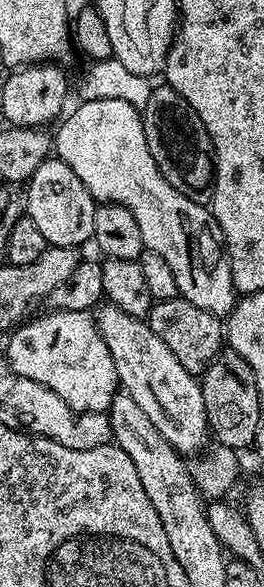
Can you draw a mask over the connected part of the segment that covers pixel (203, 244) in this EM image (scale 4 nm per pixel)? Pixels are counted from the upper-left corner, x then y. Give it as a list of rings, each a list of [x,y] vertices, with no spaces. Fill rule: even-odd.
[[[120,98],[81,100],[78,105],[56,125],[56,159],[75,170],[79,182],[87,186],[94,200],[122,204],[135,214],[146,249],[159,254],[171,266],[180,299],[199,306],[199,310],[228,317],[235,303],[235,289],[229,257],[225,255],[225,239],[212,211],[179,194],[163,178],[155,158],[151,158],[141,112],[135,106]]]

